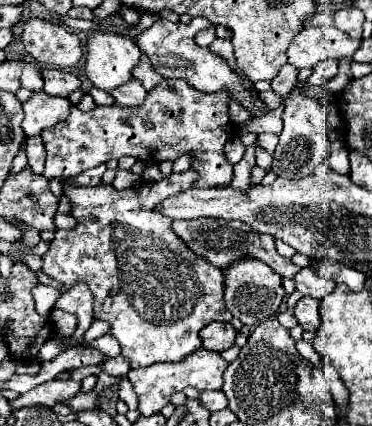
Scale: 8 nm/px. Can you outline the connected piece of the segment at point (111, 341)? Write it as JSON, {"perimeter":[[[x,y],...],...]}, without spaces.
{"perimeter":[[[103,335],[101,339],[97,339],[97,341],[95,341],[95,349],[103,351],[107,357],[117,357],[117,355],[121,355],[121,347],[119,347],[117,339],[111,337],[111,335]]]}

